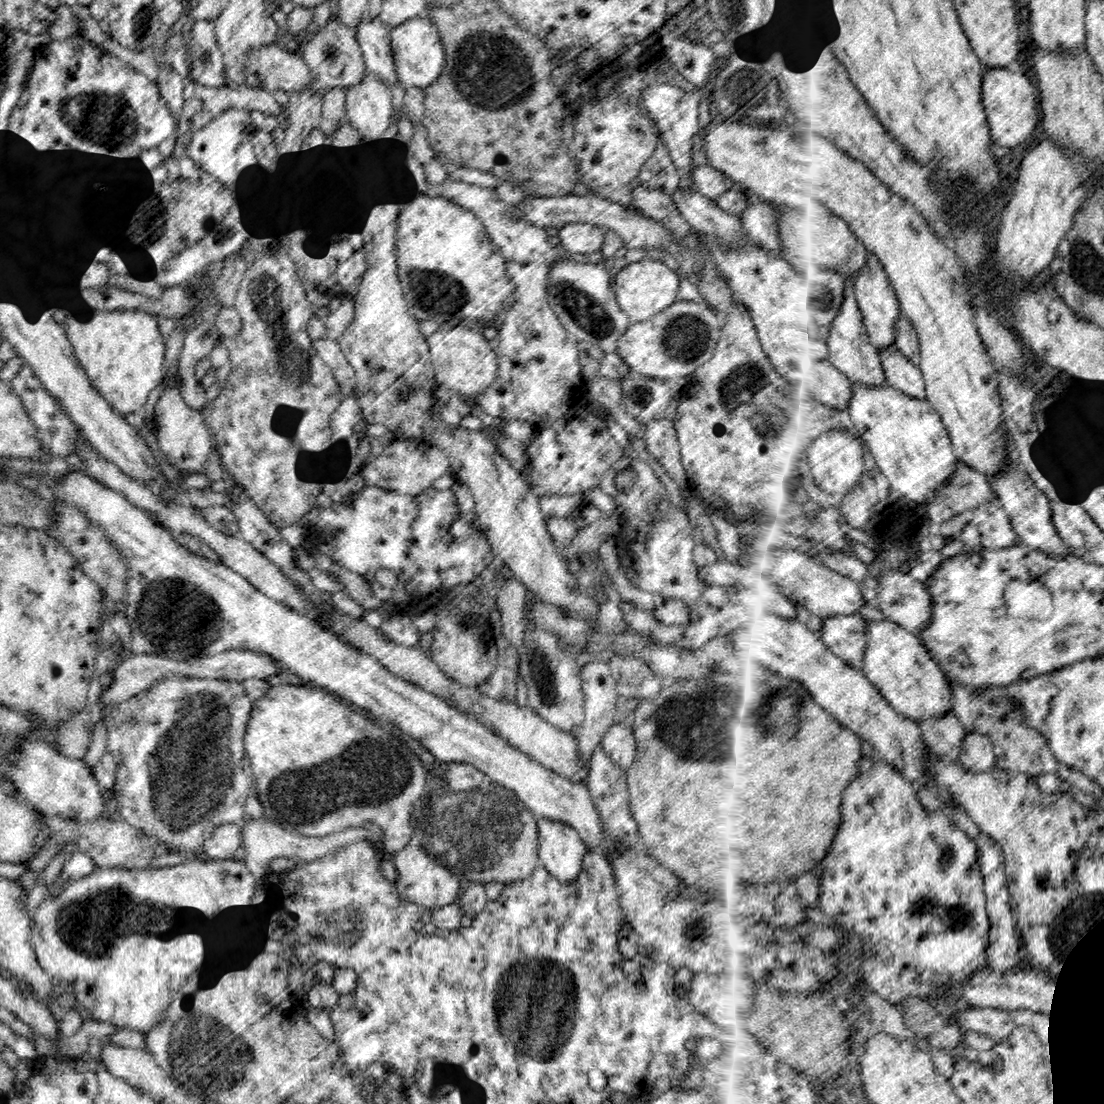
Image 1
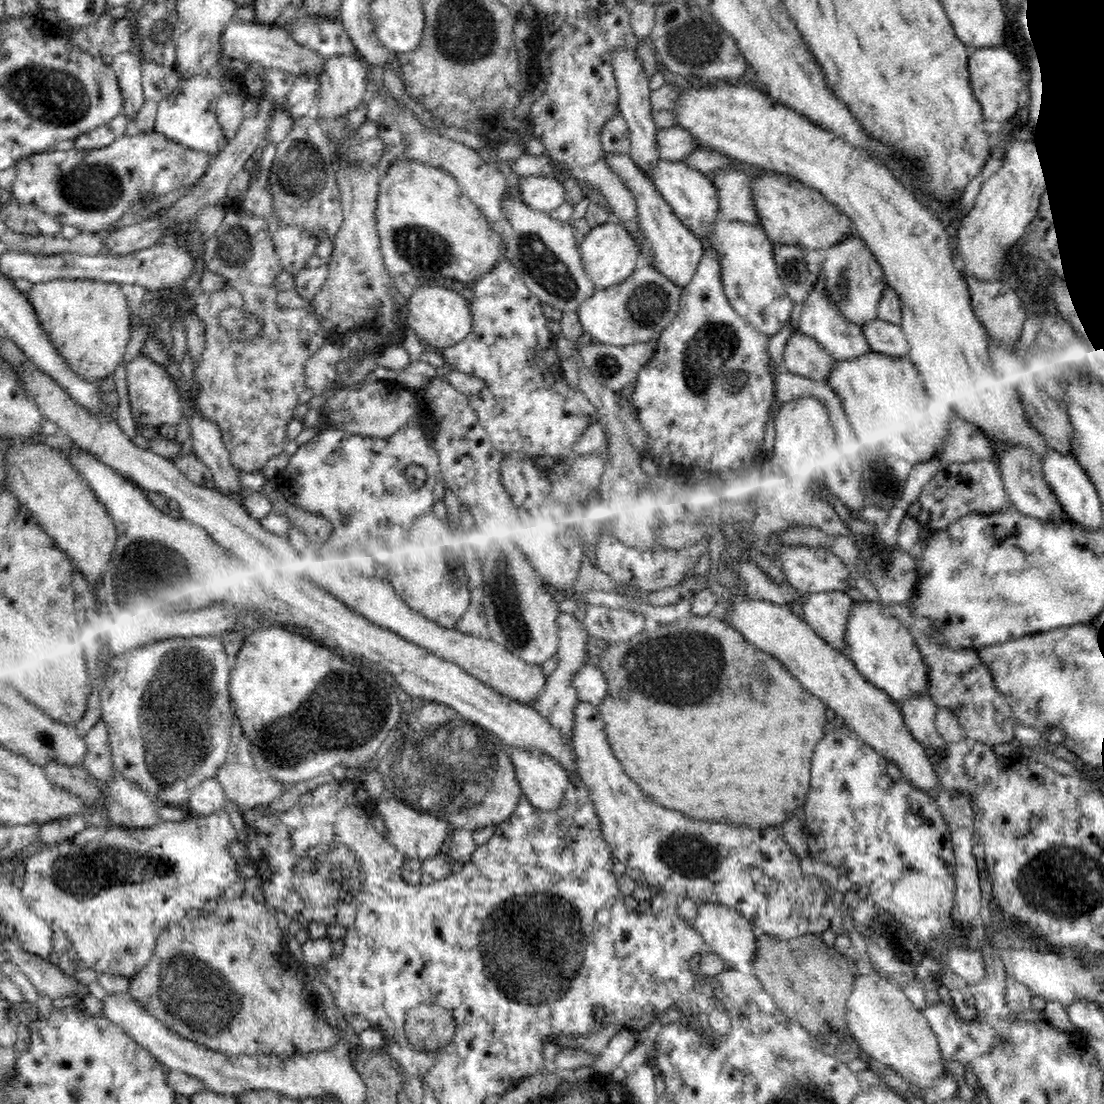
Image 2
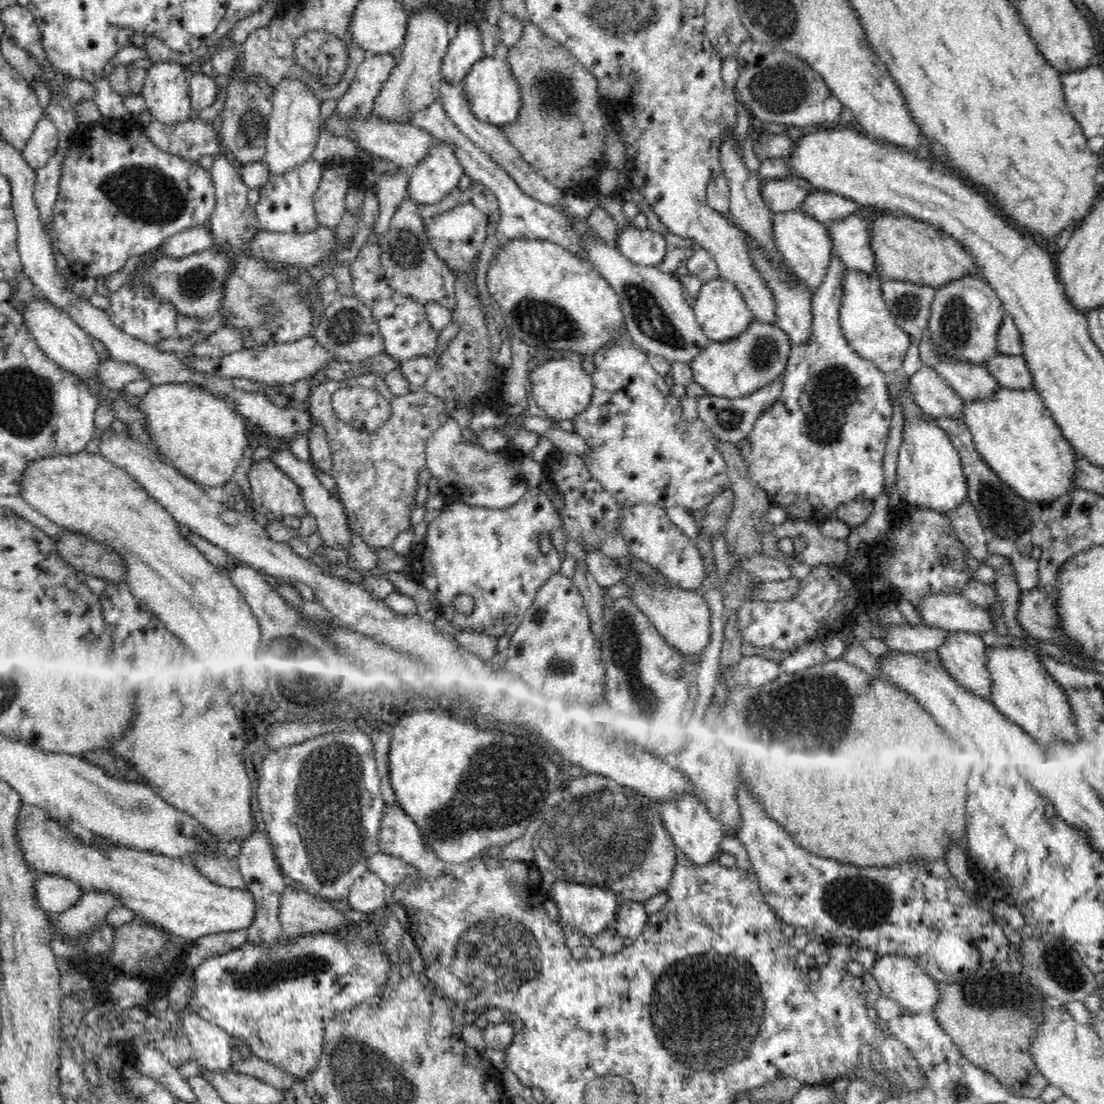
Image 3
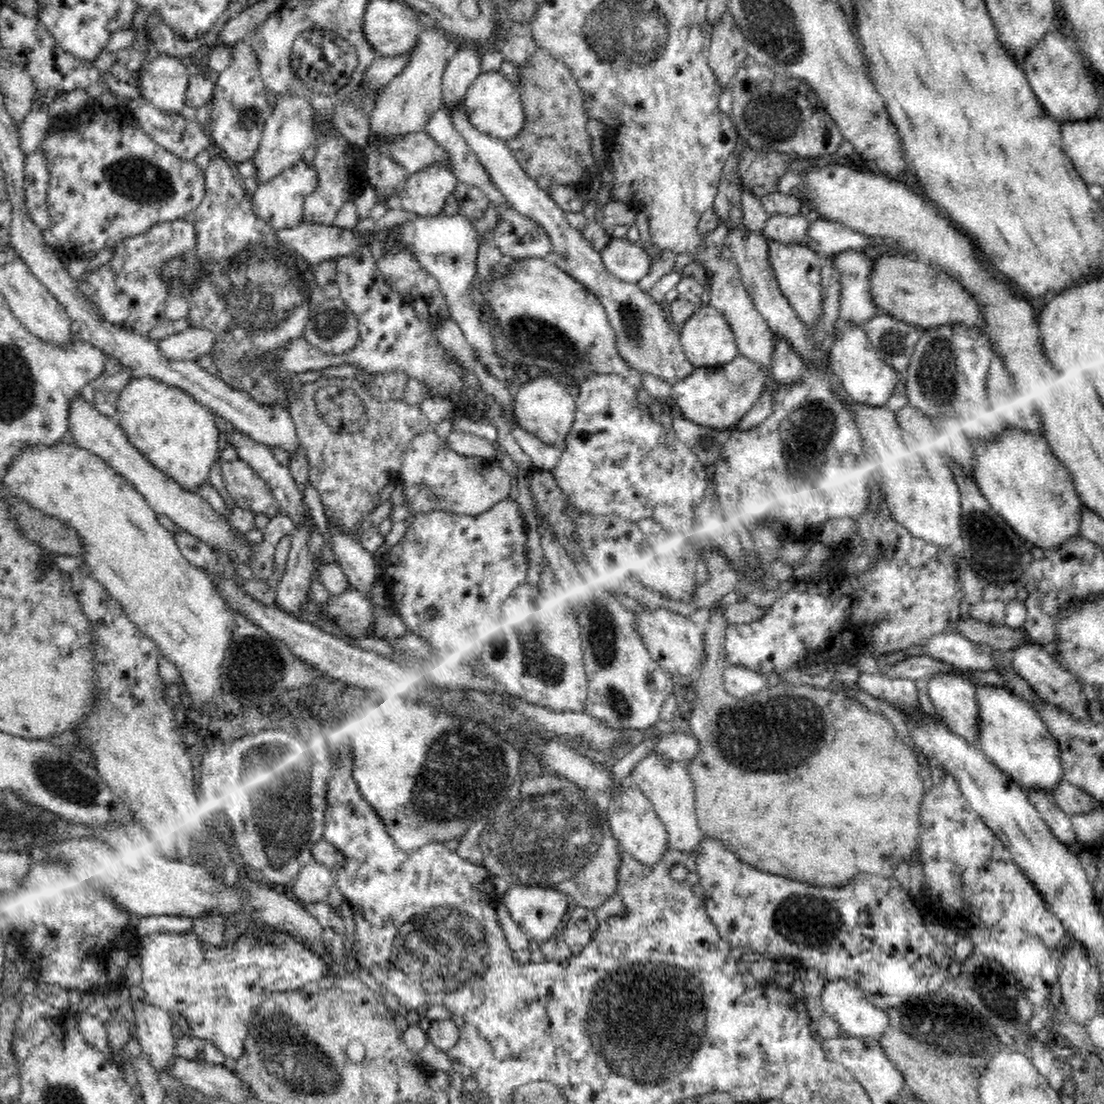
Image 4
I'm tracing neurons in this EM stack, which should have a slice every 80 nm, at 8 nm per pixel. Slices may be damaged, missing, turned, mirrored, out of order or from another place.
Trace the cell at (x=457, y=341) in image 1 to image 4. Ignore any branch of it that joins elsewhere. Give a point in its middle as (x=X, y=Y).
(x=543, y=407)

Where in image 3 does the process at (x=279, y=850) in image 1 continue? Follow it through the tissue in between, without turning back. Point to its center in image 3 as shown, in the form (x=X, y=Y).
(x=393, y=870)

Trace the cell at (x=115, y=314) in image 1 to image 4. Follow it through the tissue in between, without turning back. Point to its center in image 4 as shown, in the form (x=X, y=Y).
(x=179, y=437)

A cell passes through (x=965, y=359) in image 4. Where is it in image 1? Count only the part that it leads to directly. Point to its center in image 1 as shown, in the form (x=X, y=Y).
(x=877, y=300)

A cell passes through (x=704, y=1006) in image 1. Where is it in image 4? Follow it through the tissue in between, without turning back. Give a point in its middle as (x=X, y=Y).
(x=841, y=1000)

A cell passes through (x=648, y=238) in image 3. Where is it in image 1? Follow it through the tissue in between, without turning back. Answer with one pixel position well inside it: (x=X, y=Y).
(x=580, y=238)

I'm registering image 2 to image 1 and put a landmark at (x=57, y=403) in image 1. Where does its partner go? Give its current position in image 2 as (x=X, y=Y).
(x=27, y=364)

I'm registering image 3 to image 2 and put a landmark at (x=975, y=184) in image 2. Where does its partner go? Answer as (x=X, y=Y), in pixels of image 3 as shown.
(x=1076, y=203)

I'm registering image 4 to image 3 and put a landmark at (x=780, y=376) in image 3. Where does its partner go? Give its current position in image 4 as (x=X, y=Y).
(x=758, y=403)

